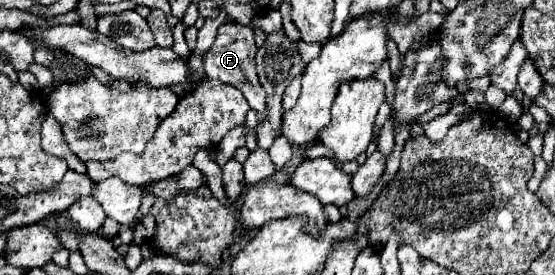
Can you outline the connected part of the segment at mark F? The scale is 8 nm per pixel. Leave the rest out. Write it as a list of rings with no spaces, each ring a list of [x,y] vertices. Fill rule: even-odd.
[[[224,23],[218,27],[214,45],[204,53],[204,71],[210,79],[218,79],[222,83],[238,87],[248,105],[258,111],[258,119],[264,119],[264,89],[256,77],[254,69],[254,55],[256,55],[256,45],[254,45],[254,31],[252,27],[242,27],[238,23]]]

